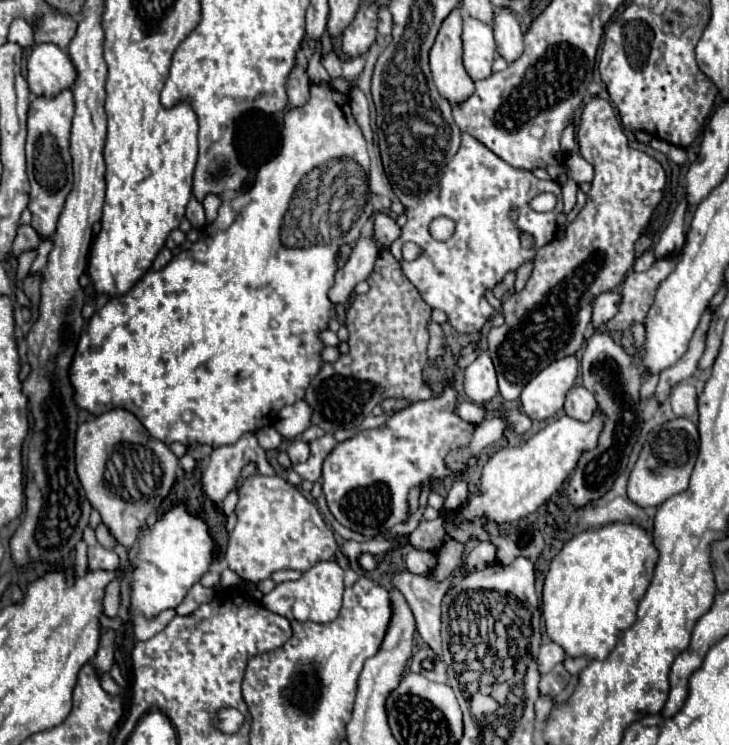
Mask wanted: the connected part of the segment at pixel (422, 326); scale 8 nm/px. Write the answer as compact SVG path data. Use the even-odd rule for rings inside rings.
M390 250L380 252L366 282L370 290L354 296L346 310L348 354L340 354L336 362L324 362L304 396L312 408L312 424L328 434L358 428L372 414L372 408L388 398L416 402L432 396L432 390L422 382L422 368L428 362L426 324L432 308L402 274Z

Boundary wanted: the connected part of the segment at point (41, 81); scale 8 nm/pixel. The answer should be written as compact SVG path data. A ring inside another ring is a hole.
M34 44L28 52L28 88L36 96L54 96L64 88L72 88L76 78L76 70L66 52L62 52L56 44Z

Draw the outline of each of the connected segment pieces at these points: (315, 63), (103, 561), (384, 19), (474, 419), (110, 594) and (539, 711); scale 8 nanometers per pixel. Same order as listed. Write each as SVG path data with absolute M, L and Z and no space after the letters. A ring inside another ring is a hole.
M318 44L318 50L316 54L310 58L310 64L308 64L308 76L314 84L328 84L330 82L330 76L328 72L324 70L324 66L320 64L320 44Z
M86 526L84 540L88 544L88 568L90 570L114 570L114 552L108 552L96 542L92 526Z
M380 8L378 12L378 34L388 36L392 30L392 16L388 12L388 8Z
M460 402L458 408L456 408L456 412L458 412L460 418L464 418L464 420L470 422L470 424L480 424L480 418L484 418L484 416L482 416L482 414L484 414L482 408L476 406L474 402Z
M114 580L106 588L106 596L104 596L104 612L106 612L106 616L116 616L118 606L120 606L120 582Z
M540 696L540 698L536 700L536 720L544 722L544 720L546 720L546 716L550 714L552 706L554 706L554 704L550 702L550 696Z

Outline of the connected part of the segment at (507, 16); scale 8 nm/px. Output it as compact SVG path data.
M496 8L494 38L496 38L498 52L506 58L506 62L512 62L522 54L524 50L522 30L518 24L518 16L512 8Z

